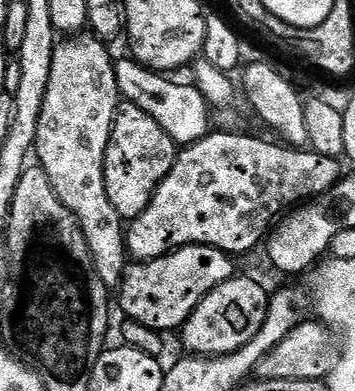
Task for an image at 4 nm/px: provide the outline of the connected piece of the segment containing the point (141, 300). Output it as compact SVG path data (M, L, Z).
M192 244L186 248L176 248L163 258L130 263L125 269L119 289L121 308L126 312L124 315L162 334L168 334L172 328L184 328L199 302L203 302L203 298L211 294L215 286L234 276L233 260L230 253L218 248Z

